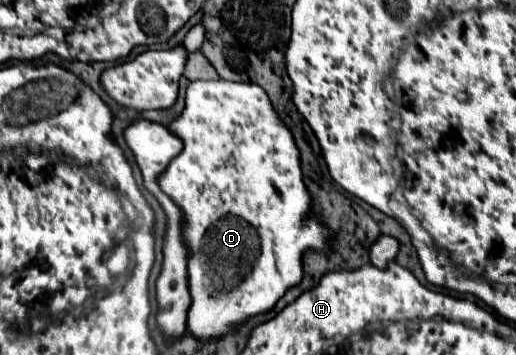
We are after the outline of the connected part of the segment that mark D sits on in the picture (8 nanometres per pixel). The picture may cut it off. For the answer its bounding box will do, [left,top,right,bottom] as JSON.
[160,81,328,337]

